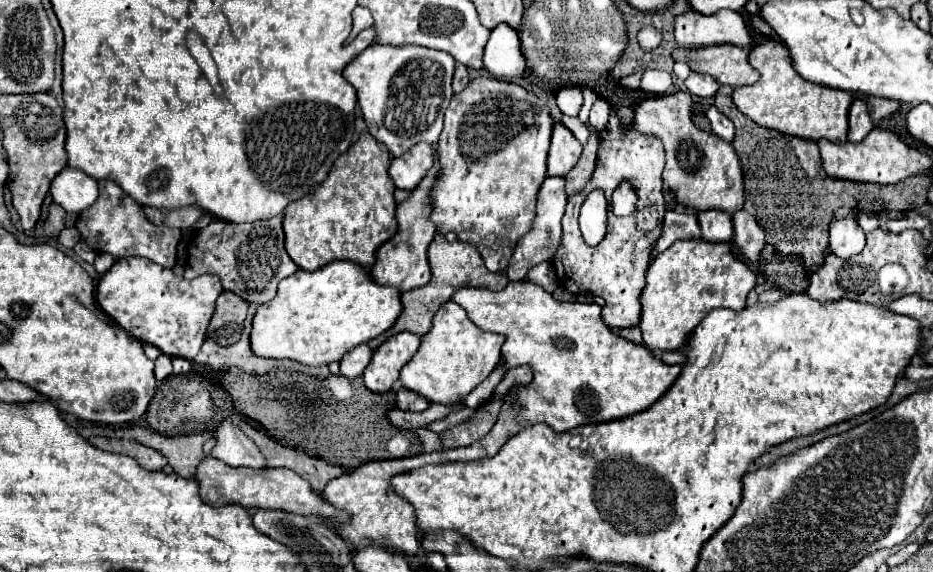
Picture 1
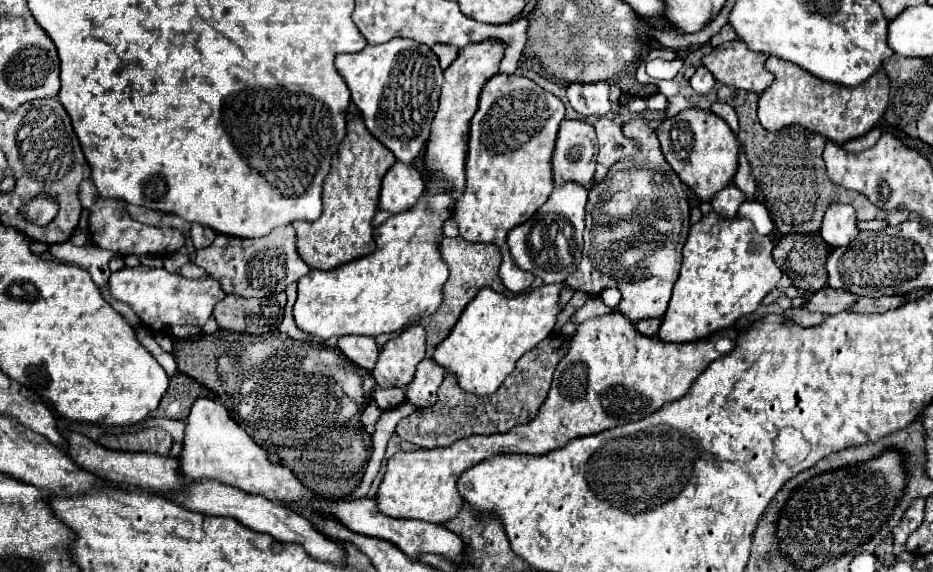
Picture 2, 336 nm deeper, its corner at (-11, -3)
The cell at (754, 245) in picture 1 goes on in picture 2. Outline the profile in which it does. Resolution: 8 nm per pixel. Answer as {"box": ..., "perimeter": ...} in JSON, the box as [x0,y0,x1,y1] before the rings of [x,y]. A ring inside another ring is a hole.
{"box":[734,151,756,201],"perimeter":[[[740,151],[740,165],[738,165],[738,171],[734,175],[734,185],[746,195],[748,201],[754,201],[754,195],[756,195],[756,181],[752,177],[752,171],[750,171],[750,163],[746,161],[744,153]]]}

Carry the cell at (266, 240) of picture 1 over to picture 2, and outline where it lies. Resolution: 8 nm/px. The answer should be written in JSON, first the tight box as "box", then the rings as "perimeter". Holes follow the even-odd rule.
{"box":[194,225,310,297],"perimeter":[[[292,225],[274,229],[270,235],[260,239],[238,239],[218,235],[206,249],[196,251],[194,263],[220,281],[226,293],[240,297],[268,297],[286,291],[286,287],[304,277],[310,267],[300,259],[296,251],[296,239]]]}

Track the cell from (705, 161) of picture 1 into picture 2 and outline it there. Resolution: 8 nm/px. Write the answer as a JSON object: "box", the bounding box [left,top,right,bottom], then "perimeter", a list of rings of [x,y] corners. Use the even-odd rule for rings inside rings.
{"box":[656,109,740,201],"perimeter":[[[686,109],[676,117],[664,119],[656,129],[658,141],[662,145],[662,153],[666,161],[676,171],[682,183],[686,183],[700,201],[712,201],[712,197],[732,183],[734,173],[738,169],[738,153],[740,143],[732,129],[712,111]]]}

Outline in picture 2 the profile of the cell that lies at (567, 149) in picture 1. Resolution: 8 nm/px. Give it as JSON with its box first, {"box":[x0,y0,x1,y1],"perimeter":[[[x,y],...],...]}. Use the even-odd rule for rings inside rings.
{"box":[552,121,596,185],"perimeter":[[[568,121],[560,123],[558,141],[554,149],[552,169],[554,183],[564,185],[574,181],[578,185],[588,185],[596,169],[596,131],[586,121]]]}

